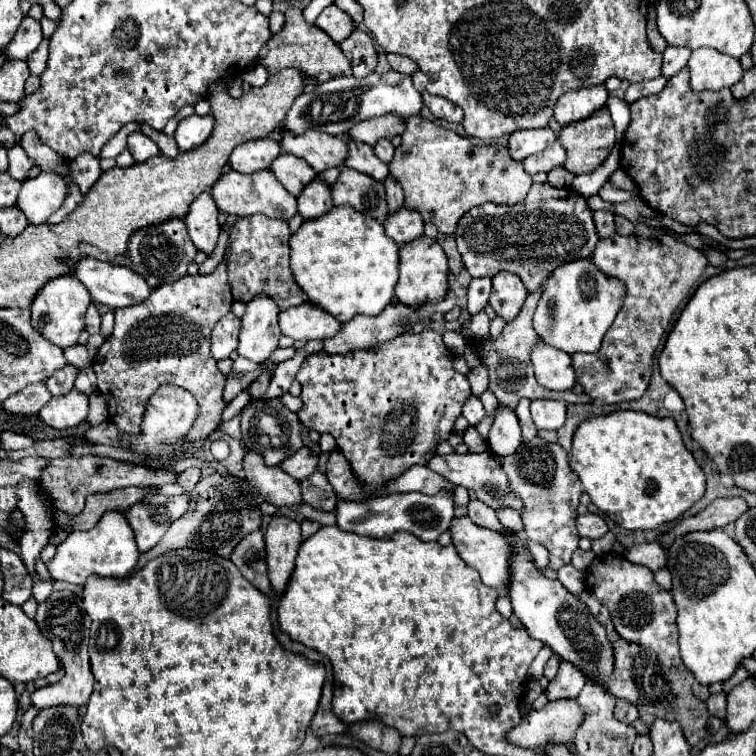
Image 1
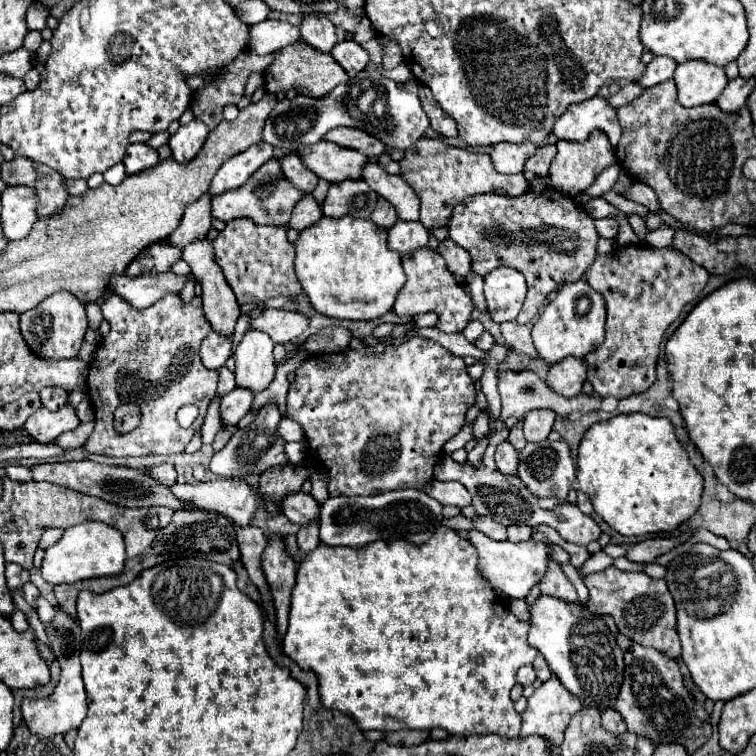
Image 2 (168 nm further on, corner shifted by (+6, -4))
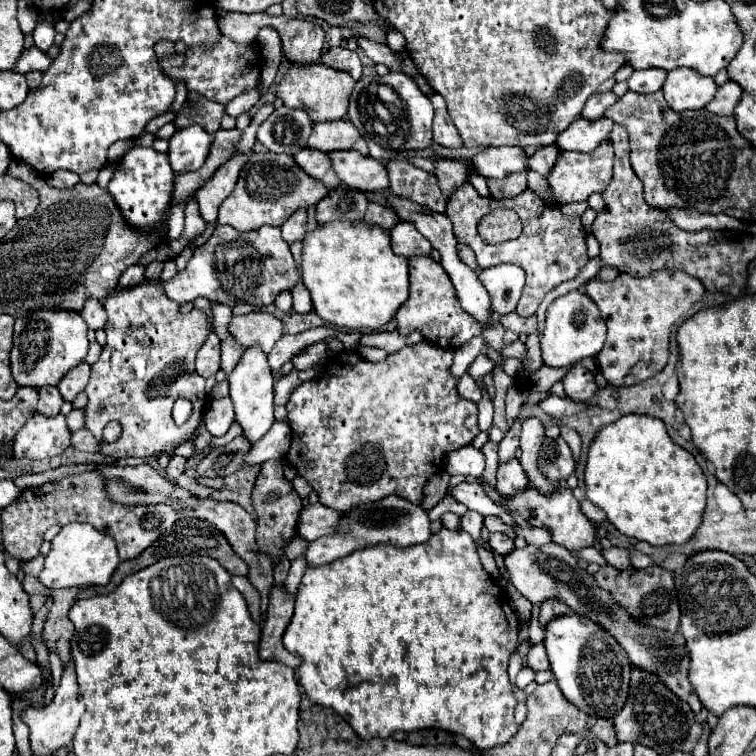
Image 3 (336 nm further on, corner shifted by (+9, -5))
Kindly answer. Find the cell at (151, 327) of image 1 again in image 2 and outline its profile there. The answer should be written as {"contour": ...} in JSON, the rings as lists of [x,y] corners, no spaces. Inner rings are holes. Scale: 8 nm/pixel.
{"contour":[[[173,293],[173,295],[165,295],[155,305],[137,311],[137,309],[129,307],[129,303],[121,303],[121,299],[109,295],[103,301],[101,311],[103,311],[103,317],[109,321],[111,331],[107,337],[101,339],[97,353],[95,353],[93,361],[89,363],[87,387],[89,387],[89,397],[91,397],[91,403],[95,409],[95,431],[87,439],[85,449],[89,453],[111,455],[111,457],[181,453],[187,447],[187,443],[191,441],[193,433],[201,427],[207,407],[209,407],[209,401],[217,393],[217,371],[205,369],[199,359],[201,341],[213,329],[211,323],[205,319],[201,299],[193,297],[189,303],[185,303],[179,295]],[[125,403],[135,403],[141,409],[141,423],[131,433],[117,435],[113,429],[113,413],[119,405],[125,405]],[[183,405],[199,407],[199,417],[187,429],[179,427],[179,423],[175,419],[179,407],[183,407]]]}

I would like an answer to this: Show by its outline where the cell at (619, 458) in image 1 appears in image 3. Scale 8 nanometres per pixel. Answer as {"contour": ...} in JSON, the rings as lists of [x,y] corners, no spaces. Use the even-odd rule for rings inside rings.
{"contour":[[[624,416],[614,424],[608,424],[594,438],[588,462],[586,462],[586,496],[600,510],[606,512],[608,520],[626,536],[644,540],[652,546],[664,544],[686,544],[702,524],[706,508],[706,476],[696,464],[694,456],[682,446],[674,444],[666,432],[666,426],[658,418],[650,416]]]}

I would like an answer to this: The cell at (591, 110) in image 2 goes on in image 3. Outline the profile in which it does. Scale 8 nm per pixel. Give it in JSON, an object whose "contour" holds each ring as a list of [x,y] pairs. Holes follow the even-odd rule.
{"contour":[[[578,118],[574,124],[570,124],[570,128],[566,132],[562,132],[562,136],[558,136],[556,146],[560,150],[572,150],[572,152],[584,152],[584,154],[592,152],[602,142],[608,140],[612,126],[614,126],[614,122],[608,118],[602,118],[596,122]]]}

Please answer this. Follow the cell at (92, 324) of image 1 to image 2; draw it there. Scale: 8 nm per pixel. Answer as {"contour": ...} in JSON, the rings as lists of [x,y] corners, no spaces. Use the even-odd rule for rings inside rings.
{"contour":[[[87,303],[87,317],[89,317],[89,329],[99,329],[103,315],[97,303]]]}

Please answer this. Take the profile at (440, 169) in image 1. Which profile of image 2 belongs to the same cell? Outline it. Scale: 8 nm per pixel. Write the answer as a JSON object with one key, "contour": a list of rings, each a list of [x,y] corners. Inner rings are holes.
{"contour":[[[421,137],[405,151],[405,157],[399,161],[401,167],[401,179],[411,185],[411,189],[417,193],[421,201],[421,217],[419,221],[429,229],[445,227],[451,219],[451,213],[461,199],[467,199],[477,193],[497,193],[507,197],[523,195],[529,189],[527,179],[523,173],[517,175],[505,175],[493,169],[491,157],[485,153],[471,153],[461,147],[451,147],[443,143],[441,139],[427,139]]]}

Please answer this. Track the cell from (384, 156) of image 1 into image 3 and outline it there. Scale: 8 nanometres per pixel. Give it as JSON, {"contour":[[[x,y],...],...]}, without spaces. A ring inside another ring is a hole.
{"contour":[[[388,160],[386,168],[390,176],[390,190],[396,196],[408,198],[440,214],[446,212],[446,198],[434,174],[416,168],[408,160]]]}

